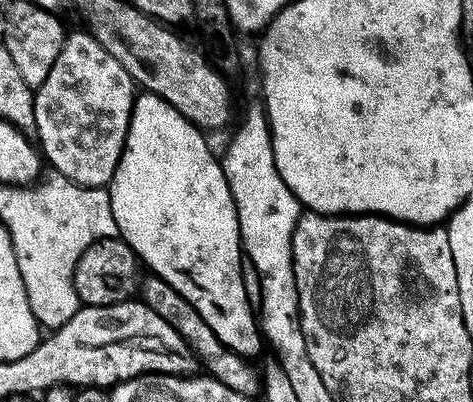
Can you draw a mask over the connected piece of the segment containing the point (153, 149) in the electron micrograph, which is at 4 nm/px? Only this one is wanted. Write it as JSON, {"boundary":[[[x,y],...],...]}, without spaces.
{"boundary":[[[142,91],[133,101],[133,113],[129,119],[129,129],[125,139],[125,149],[121,151],[121,160],[117,164],[117,169],[113,175],[107,191],[111,198],[111,214],[117,223],[117,230],[120,239],[128,244],[131,251],[135,253],[138,261],[142,265],[149,267],[148,271],[152,275],[158,276],[167,286],[171,286],[180,294],[189,305],[199,314],[199,318],[211,328],[215,338],[223,347],[234,352],[239,357],[250,358],[257,356],[263,349],[263,337],[259,327],[258,317],[255,315],[255,308],[249,305],[249,294],[245,290],[247,281],[241,276],[241,265],[243,263],[243,245],[241,243],[241,231],[237,221],[237,211],[233,205],[233,195],[229,189],[227,178],[221,169],[220,159],[209,149],[209,144],[204,140],[202,129],[189,123],[189,120],[183,114],[179,114],[163,98],[159,98],[153,92]]]}

